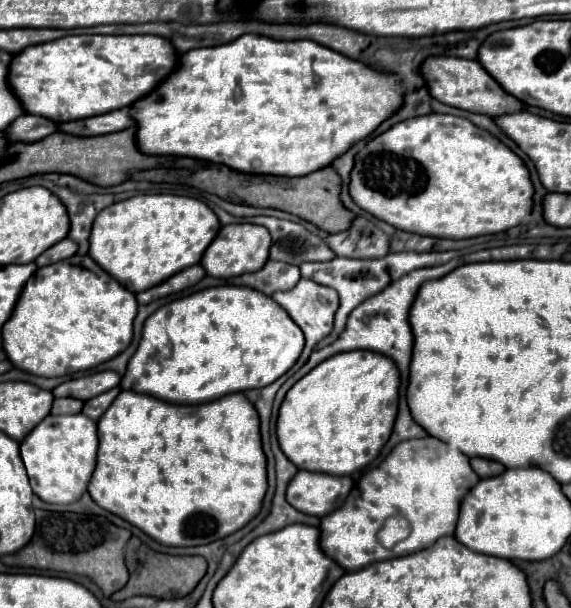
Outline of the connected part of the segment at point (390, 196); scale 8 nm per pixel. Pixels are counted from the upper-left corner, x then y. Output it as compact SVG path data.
M431 113L401 121L371 139L355 157L351 197L389 225L447 239L507 231L529 215L533 183L523 159L469 119Z

